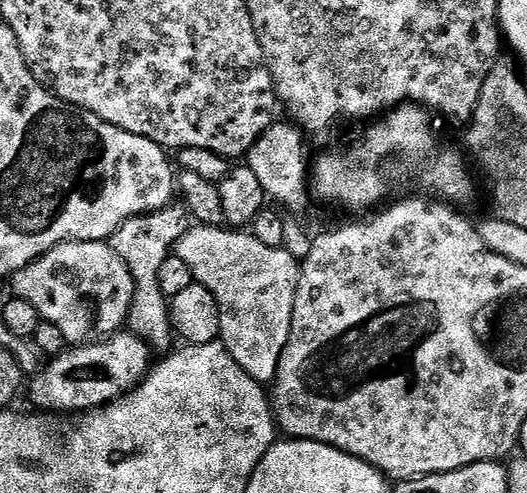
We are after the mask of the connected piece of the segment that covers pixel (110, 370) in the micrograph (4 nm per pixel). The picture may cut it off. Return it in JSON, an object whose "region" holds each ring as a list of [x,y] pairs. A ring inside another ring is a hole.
{"region":[[[129,330],[97,342],[67,347],[33,373],[30,396],[36,407],[50,412],[46,414],[81,414],[91,408],[103,408],[129,394],[146,379],[152,367],[150,355],[150,345]]]}

